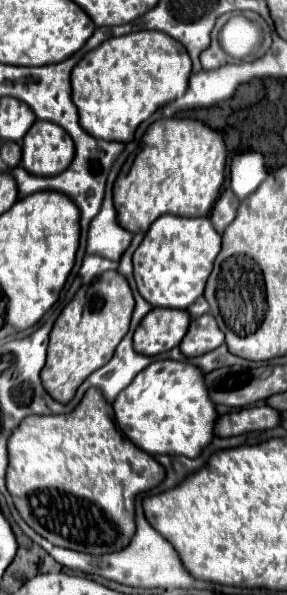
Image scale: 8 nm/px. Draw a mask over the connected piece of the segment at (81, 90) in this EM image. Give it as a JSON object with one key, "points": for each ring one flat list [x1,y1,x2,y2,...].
{"points":[[136,31,104,41,72,71,72,101,80,113,80,125,94,137,128,143,140,123,158,107,178,99,188,89,192,61,182,43,160,31]]}

